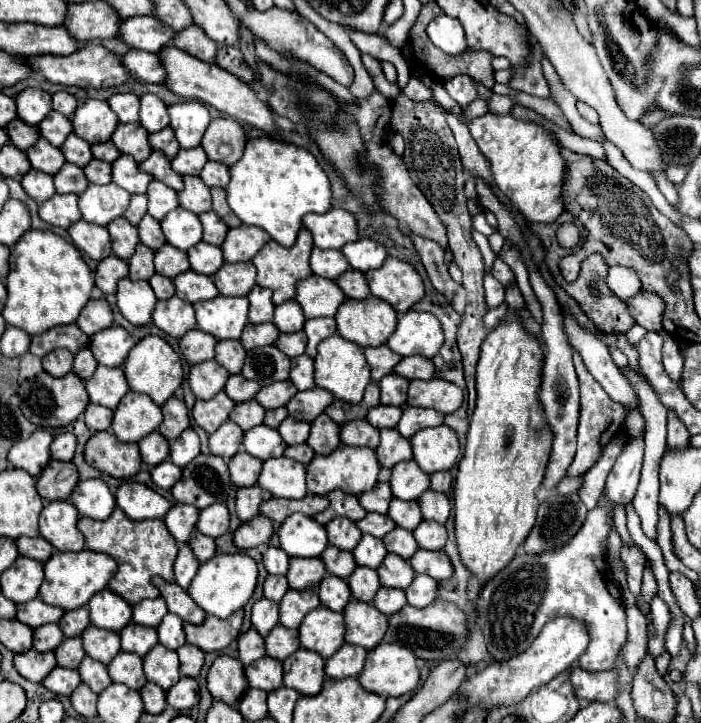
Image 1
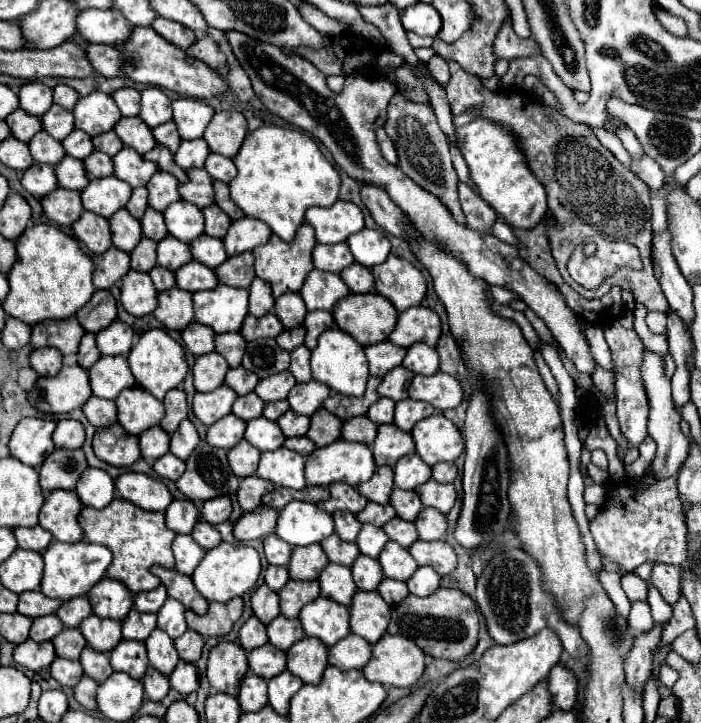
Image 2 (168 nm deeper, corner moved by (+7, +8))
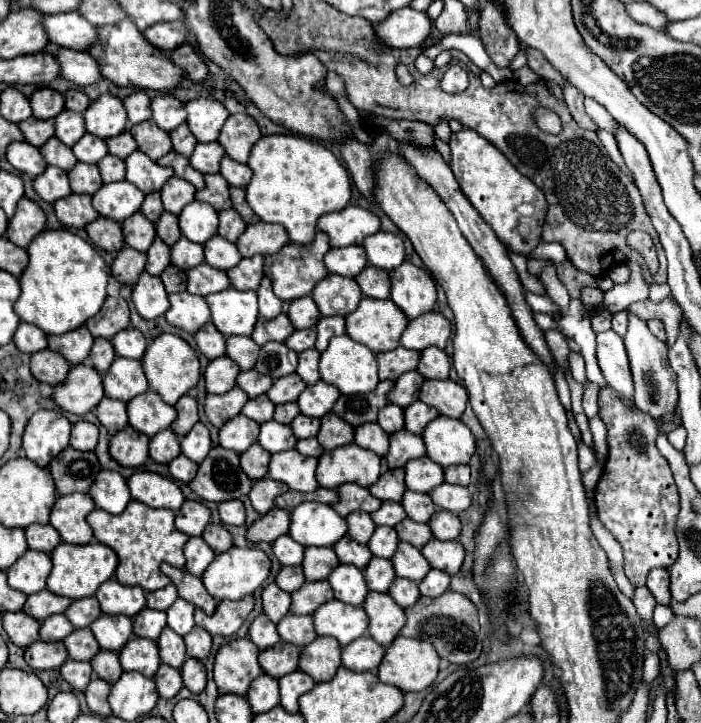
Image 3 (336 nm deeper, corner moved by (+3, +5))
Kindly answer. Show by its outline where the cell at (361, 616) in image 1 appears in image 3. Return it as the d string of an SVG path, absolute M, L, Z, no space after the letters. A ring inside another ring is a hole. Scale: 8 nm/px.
M369 592L363 608L369 616L369 636L377 644L389 646L405 624L403 608L397 606L389 594L379 592Z

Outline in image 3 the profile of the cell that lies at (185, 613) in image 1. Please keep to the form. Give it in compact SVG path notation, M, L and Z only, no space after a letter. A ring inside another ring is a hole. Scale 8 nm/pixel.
M161 564L161 572L167 574L171 578L171 582L177 586L177 592L183 600L187 602L193 602L193 606L201 608L205 614L213 614L215 608L217 608L217 600L211 598L211 594L205 590L201 578L185 572L185 570L179 570L171 564Z

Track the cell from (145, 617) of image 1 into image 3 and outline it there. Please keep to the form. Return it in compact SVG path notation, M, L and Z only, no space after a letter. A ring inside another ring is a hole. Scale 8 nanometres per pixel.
M169 584L161 590L155 592L147 592L147 606L155 608L155 610L167 610L175 600L177 600L177 588L175 584Z

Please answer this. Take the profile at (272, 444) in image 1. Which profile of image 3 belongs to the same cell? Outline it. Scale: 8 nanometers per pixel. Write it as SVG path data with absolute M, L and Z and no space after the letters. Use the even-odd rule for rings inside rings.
M269 420L269 422L263 422L261 424L261 434L259 434L259 444L275 454L275 452L283 452L283 450L291 450L295 446L297 438L291 430L291 426L285 426L285 424L279 424L275 420Z

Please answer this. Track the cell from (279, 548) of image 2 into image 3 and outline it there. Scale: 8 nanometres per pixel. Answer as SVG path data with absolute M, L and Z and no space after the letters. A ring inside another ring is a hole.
M283 534L273 542L273 552L283 566L299 566L303 562L303 546L299 546L289 534Z

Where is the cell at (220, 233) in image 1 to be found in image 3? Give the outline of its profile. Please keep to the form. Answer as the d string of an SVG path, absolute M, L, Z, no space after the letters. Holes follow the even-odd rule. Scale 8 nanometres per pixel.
M235 210L219 212L219 232L217 234L223 236L225 240L237 242L237 238L245 232L245 228L247 228L247 224Z

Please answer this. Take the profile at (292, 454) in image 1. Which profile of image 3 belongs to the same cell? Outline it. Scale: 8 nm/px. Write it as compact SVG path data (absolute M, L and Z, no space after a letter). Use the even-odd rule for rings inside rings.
M317 438L299 440L295 448L297 448L301 454L305 454L305 456L313 456L313 458L319 458L319 456L323 454L323 446L317 442Z

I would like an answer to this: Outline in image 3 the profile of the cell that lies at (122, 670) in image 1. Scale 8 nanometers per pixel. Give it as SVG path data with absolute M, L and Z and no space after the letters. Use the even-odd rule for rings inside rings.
M133 636L131 642L125 644L125 648L119 652L121 668L125 672L141 672L147 678L153 678L161 658L159 658L159 648L155 640L145 640L139 636Z

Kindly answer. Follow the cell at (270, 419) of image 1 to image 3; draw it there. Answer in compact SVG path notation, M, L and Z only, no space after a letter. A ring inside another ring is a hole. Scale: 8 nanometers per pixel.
M287 402L287 404L279 404L275 406L275 420L281 424L291 424L293 418L299 414L299 406L297 402Z

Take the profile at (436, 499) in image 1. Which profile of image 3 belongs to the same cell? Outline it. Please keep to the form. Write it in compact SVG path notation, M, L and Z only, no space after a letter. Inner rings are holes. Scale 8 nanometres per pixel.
M439 484L435 490L431 490L431 498L437 508L449 510L453 514L459 514L469 508L471 504L471 494L465 486L455 486L455 484Z

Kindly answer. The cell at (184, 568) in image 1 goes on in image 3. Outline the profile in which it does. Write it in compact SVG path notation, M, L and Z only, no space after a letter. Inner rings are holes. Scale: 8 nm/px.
M189 538L189 542L185 544L185 570L191 572L193 576L201 576L205 572L205 568L213 562L215 552L207 546L207 542L203 538Z

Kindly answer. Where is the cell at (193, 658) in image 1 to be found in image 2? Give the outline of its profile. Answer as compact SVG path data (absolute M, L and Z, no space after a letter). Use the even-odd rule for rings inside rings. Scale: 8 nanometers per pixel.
M187 629L181 637L175 639L175 649L179 653L179 657L187 663L195 663L201 657L201 649L203 649L203 637L199 637L199 633Z

